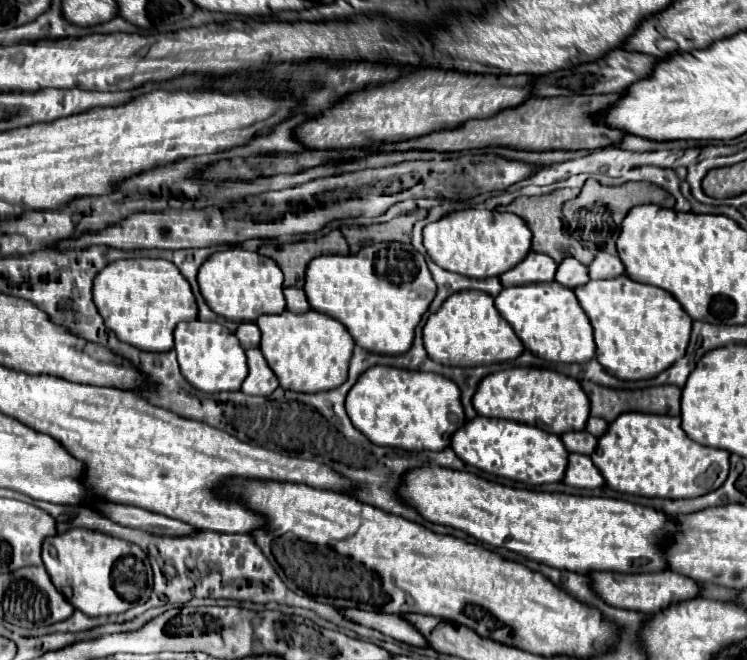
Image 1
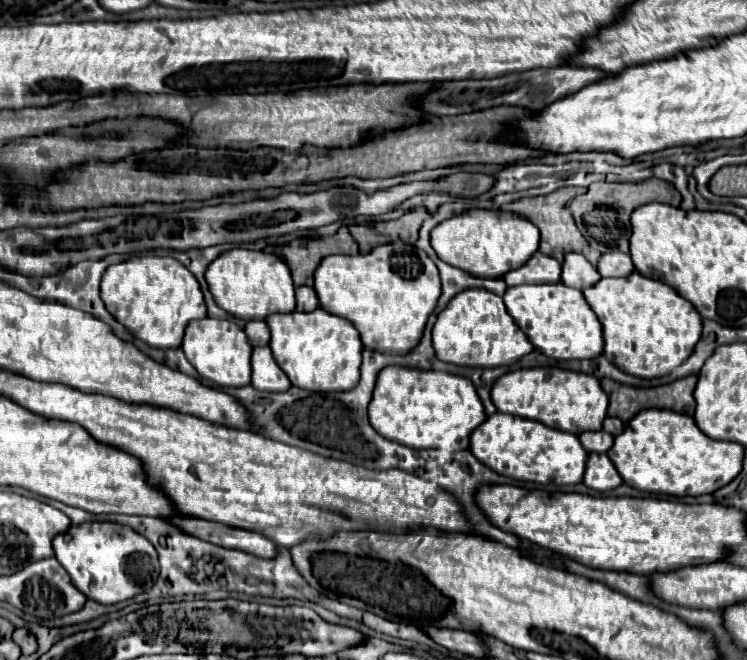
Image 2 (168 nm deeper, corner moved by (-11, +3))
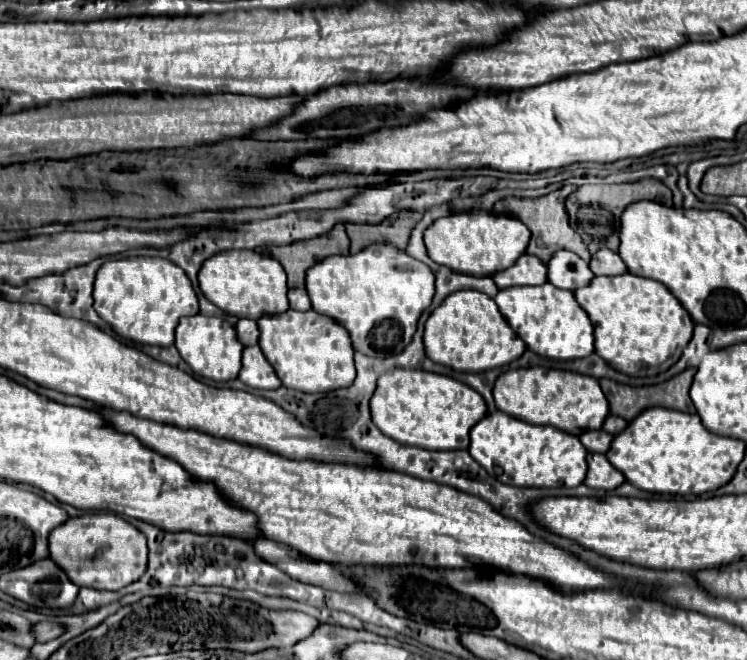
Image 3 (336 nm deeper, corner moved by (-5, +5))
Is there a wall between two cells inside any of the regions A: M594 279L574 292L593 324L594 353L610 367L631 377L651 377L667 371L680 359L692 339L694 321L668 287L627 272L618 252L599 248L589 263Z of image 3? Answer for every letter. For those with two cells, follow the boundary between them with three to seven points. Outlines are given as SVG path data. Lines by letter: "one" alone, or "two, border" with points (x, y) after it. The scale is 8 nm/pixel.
A: two, border (626, 272), (610, 275), (594, 276)

